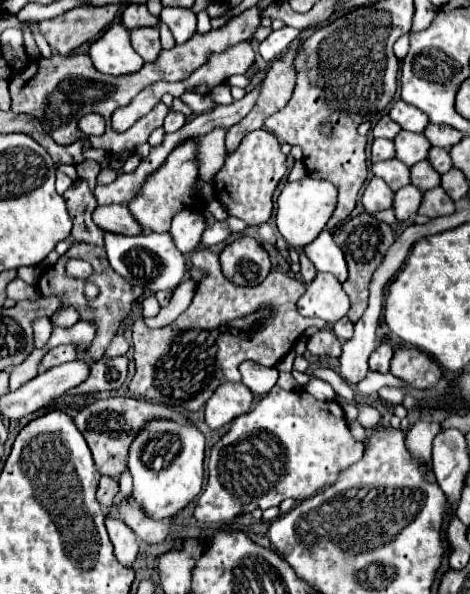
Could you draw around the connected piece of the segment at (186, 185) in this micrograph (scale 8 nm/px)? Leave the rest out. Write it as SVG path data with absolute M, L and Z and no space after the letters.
M187 139L181 141L179 147L175 147L167 161L163 161L163 165L155 171L149 173L147 179L143 181L141 189L135 193L135 197L127 203L127 209L131 211L131 215L137 219L137 223L143 229L151 229L151 231L167 231L171 225L173 215L183 209L201 209L201 197L197 197L195 193L191 193L198 177L198 160L197 160L197 139Z

